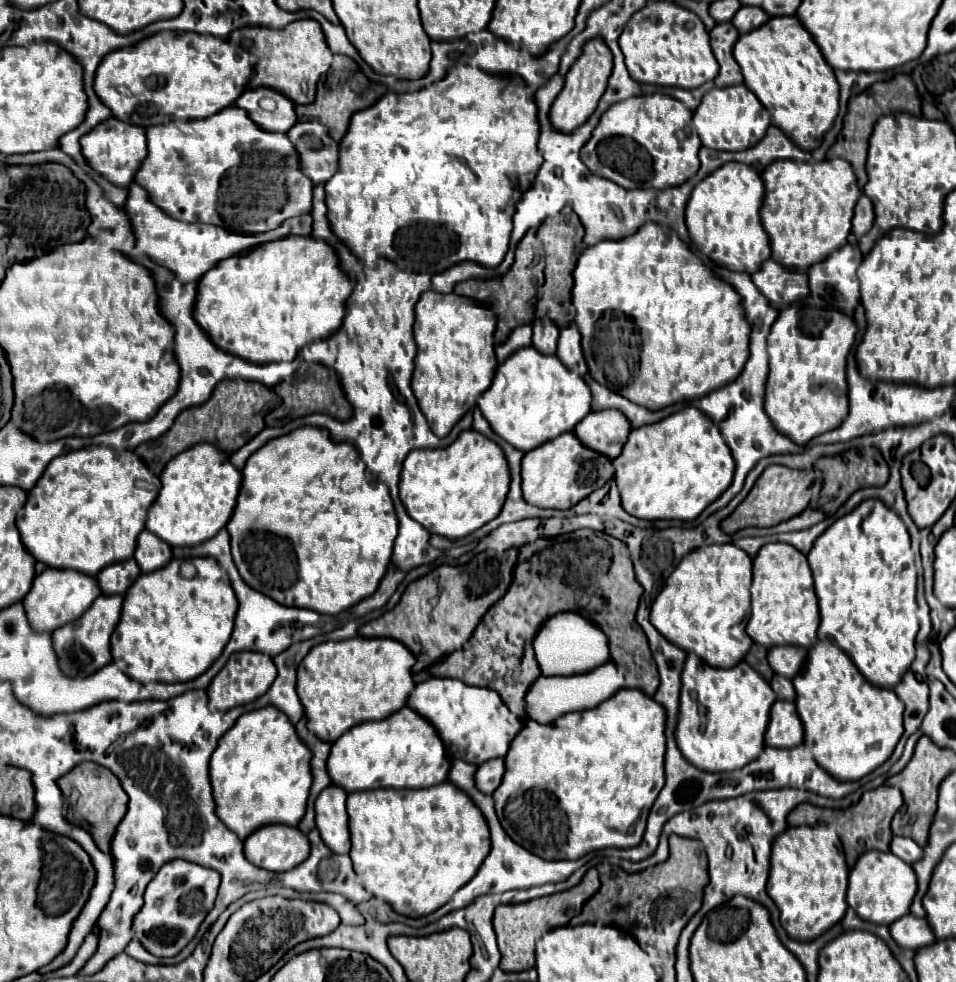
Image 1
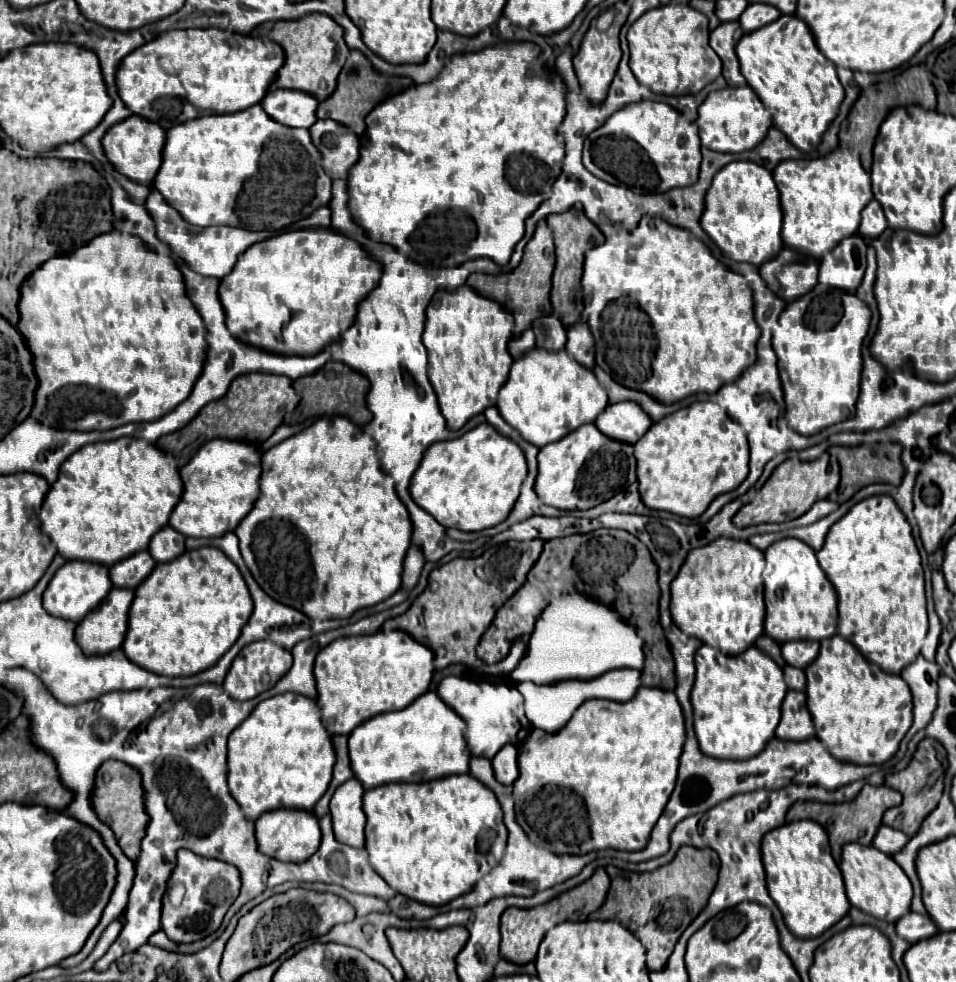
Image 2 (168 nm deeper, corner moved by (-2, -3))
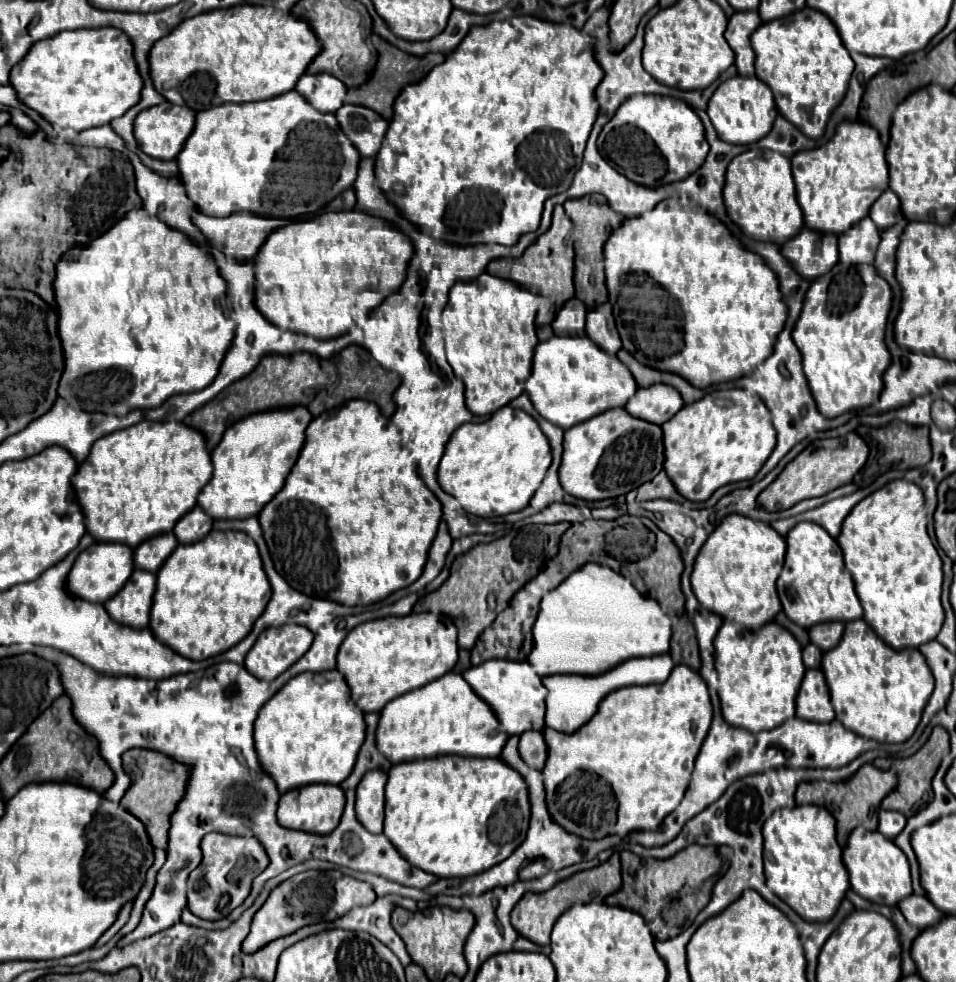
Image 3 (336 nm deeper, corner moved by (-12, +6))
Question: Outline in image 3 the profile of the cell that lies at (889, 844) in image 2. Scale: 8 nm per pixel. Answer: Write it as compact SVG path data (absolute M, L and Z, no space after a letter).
M882 810L880 812L880 824L878 824L878 832L884 834L886 838L894 840L906 826L906 816L900 812L888 812Z

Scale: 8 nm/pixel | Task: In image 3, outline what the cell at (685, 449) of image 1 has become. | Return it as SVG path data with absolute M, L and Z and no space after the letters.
M716 390L684 406L662 424L664 470L674 488L690 502L706 502L720 486L752 480L772 448L776 432L768 408L746 390Z

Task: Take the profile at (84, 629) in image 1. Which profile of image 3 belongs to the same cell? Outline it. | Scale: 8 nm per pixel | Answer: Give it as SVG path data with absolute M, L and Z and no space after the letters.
M134 570L126 586L112 596L104 608L114 622L130 628L146 628L150 620L150 606L154 594L156 574Z

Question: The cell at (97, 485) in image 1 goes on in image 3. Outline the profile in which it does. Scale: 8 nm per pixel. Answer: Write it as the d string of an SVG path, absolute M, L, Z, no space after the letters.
M138 422L126 430L112 432L94 442L88 460L84 460L74 478L72 488L80 504L86 532L96 542L118 542L136 548L144 540L172 532L174 524L196 504L196 496L212 476L210 452L204 436L180 422Z

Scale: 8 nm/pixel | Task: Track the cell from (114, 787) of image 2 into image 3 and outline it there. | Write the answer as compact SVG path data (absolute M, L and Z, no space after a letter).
M128 750L122 756L122 766L124 772L130 774L130 788L126 790L124 798L120 800L122 808L132 812L132 816L136 816L146 832L148 838L152 840L154 848L166 848L166 834L168 834L168 822L170 822L170 814L174 812L178 800L184 794L186 788L186 780L188 780L188 768L174 762L172 758L168 758L166 754L160 752L148 752L148 750Z

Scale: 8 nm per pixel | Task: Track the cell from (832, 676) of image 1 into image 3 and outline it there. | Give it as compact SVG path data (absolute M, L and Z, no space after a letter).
M864 620L846 622L844 636L822 658L822 672L828 680L828 690L830 690L830 700L836 712L836 720L844 724L850 732L856 732L862 738L876 740L882 744L900 744L914 734L920 722L924 704L928 702L928 696L932 694L932 688L934 688L932 672L918 650L912 650L912 648L902 652L892 650L876 636L874 630L868 628Z

